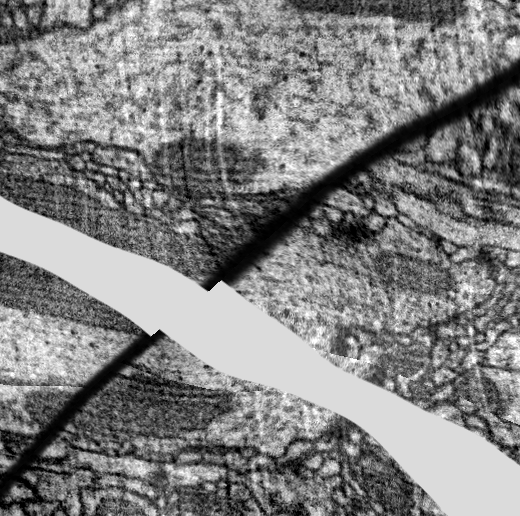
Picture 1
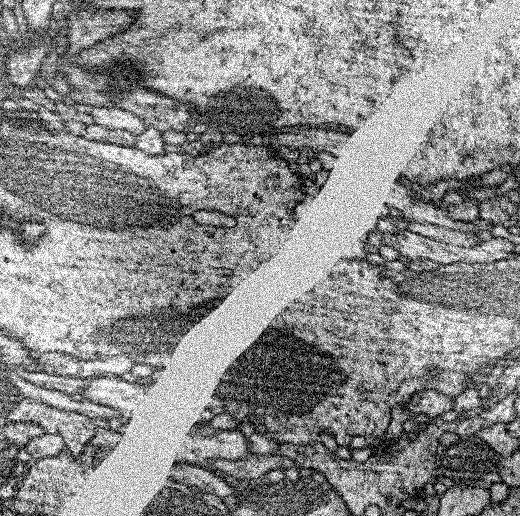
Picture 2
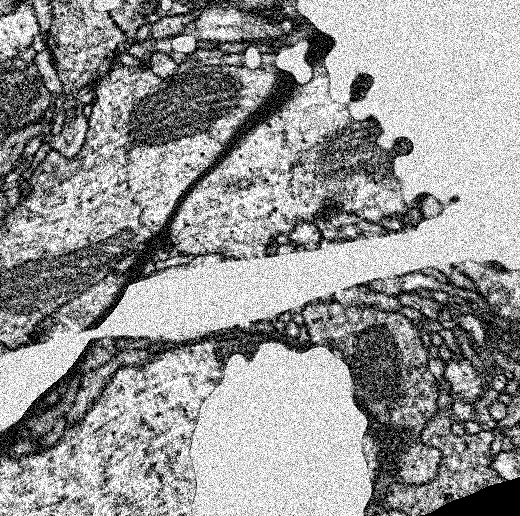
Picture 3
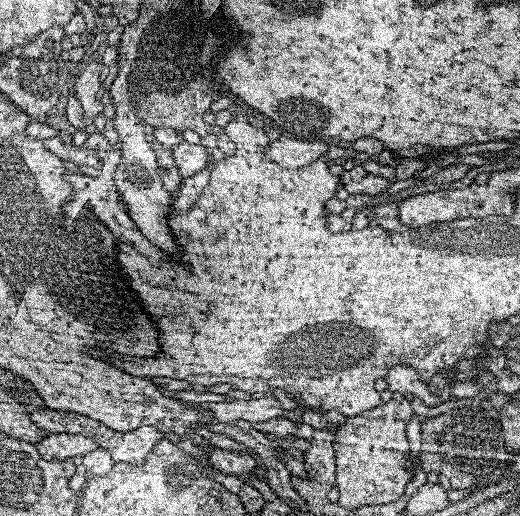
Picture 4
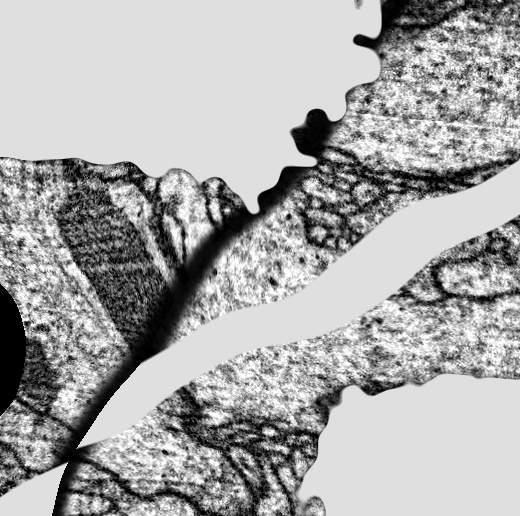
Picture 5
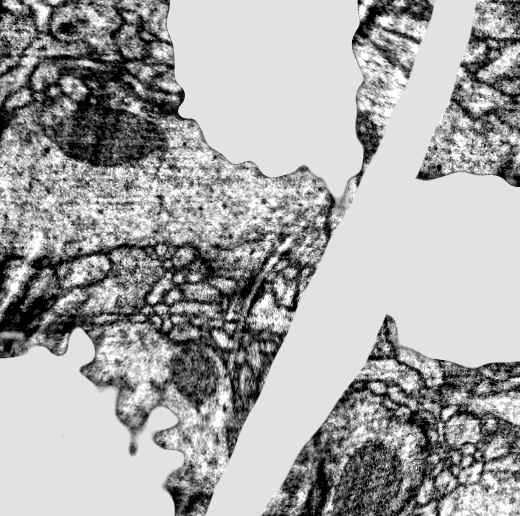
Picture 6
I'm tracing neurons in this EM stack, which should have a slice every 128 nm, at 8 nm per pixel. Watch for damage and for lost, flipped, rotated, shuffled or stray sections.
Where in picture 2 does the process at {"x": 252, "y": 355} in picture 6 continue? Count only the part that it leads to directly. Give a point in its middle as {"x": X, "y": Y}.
{"x": 132, "y": 270}

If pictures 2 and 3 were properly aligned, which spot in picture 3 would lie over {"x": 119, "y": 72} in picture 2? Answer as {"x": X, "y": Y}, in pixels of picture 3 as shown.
{"x": 384, "y": 352}

